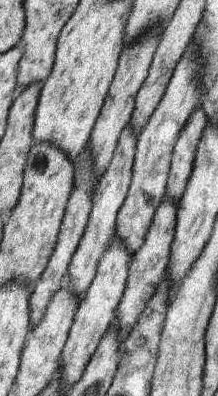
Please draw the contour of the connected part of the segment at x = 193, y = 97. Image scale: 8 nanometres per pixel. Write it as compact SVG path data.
M191 40L180 60L176 63L160 102L152 111L135 142L131 181L115 220L114 235L116 239L123 242L131 255L142 246L142 241L153 219L156 207L165 195L174 145L186 119L190 117L200 99L199 45Z

